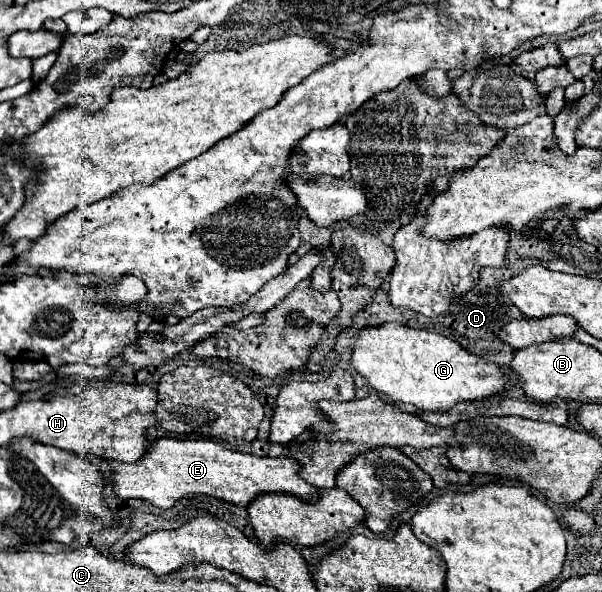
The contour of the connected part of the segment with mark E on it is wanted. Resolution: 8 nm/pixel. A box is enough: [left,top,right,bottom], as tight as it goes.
[109,438,319,510]

